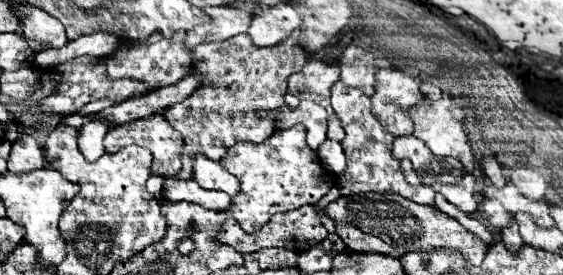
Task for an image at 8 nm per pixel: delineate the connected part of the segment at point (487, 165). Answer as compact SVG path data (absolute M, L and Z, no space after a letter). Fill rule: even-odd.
M485 158L485 160L483 160L483 172L485 172L485 176L491 180L491 184L497 186L497 188L503 188L503 186L507 184L501 166L499 166L493 158Z

